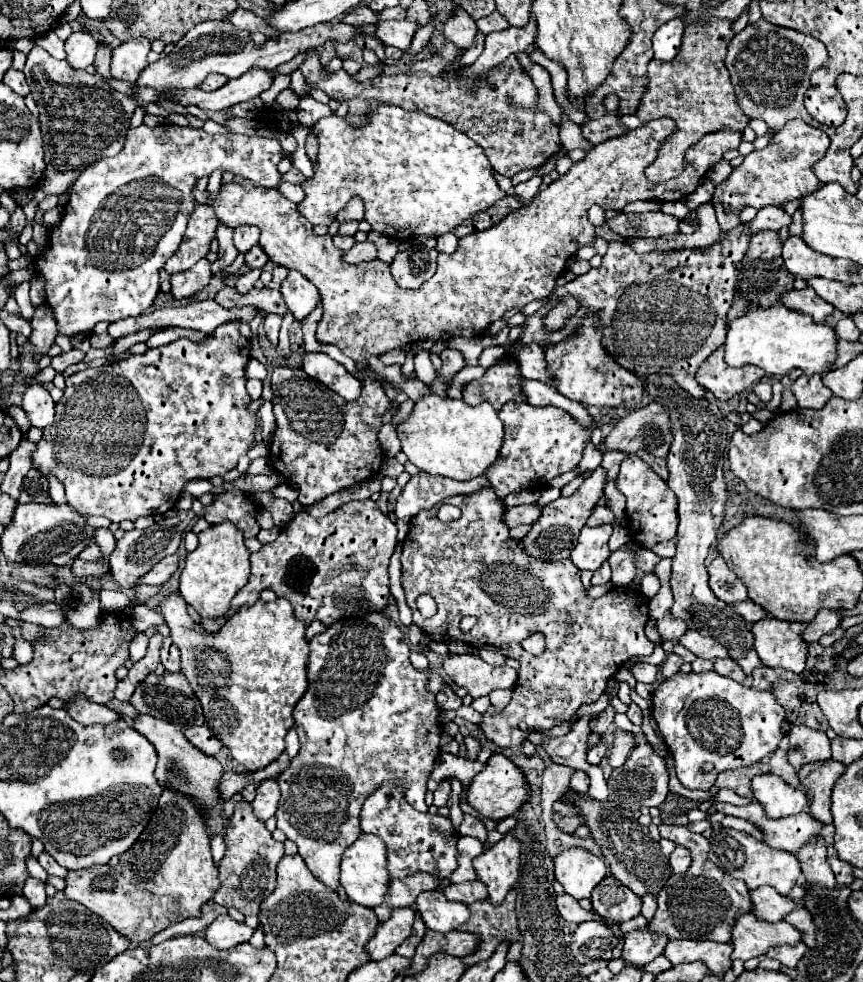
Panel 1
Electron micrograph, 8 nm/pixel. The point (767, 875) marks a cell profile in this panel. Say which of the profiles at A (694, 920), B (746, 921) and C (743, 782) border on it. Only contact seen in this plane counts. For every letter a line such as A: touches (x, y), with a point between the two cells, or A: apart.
A: touches (724, 870)
B: apart
C: apart

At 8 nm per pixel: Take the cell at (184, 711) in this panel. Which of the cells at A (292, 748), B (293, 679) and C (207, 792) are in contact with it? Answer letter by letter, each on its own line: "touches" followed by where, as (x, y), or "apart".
A: apart
B: touches (195, 694)
C: touches (162, 718)

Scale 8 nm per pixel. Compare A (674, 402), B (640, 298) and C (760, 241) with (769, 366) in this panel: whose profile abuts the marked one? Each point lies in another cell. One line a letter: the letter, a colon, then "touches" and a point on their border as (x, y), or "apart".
A: apart
B: touches (726, 334)
C: touches (764, 307)

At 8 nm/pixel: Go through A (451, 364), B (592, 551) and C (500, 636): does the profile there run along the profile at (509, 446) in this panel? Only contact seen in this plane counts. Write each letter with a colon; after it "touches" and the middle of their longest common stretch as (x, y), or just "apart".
A: apart
B: apart
C: touches (494, 492)

